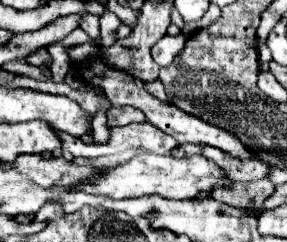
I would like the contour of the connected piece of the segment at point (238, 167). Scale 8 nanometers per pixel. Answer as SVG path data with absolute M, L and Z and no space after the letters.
M186 144L186 146L176 148L176 152L172 152L172 154L174 156L186 156L186 154L192 154L196 150L204 158L220 164L228 172L228 176L232 176L234 182L254 182L254 180L262 180L262 178L266 178L270 174L270 166L264 164L262 160L254 160L254 158L250 158L250 160L232 158L232 156L228 156L224 152L218 152L218 148L190 146L190 144Z

